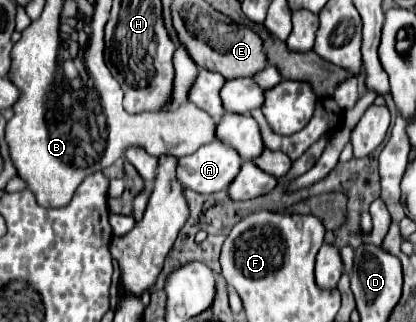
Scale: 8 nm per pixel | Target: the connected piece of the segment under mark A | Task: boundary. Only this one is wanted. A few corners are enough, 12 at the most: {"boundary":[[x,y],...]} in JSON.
{"boundary":[[221,141],[181,157],[177,177],[209,195],[227,189],[239,153]]}

